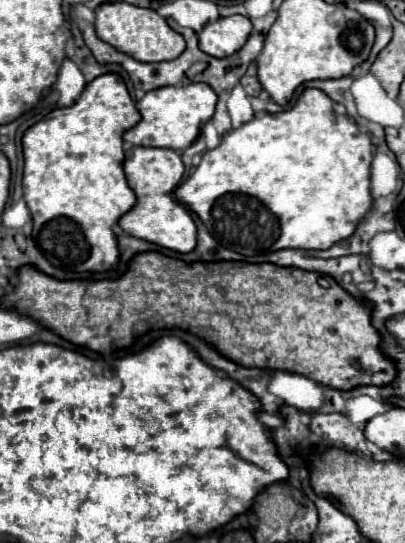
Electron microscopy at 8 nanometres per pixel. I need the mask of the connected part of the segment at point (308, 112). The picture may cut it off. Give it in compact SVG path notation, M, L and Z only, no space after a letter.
M307 88L303 90L303 94L299 96L297 104L287 110L287 112L279 112L279 114L263 114L253 118L251 122L243 124L241 128L229 132L223 136L221 144L213 150L207 150L201 158L201 164L195 168L195 172L175 190L175 196L181 204L189 206L207 226L207 230L211 232L211 236L225 248L235 250L243 256L255 256L255 254L271 254L283 248L301 248L301 250L327 250L333 244L347 240L355 228L365 220L365 216L369 214L371 206L373 206L373 196L371 196L371 188L369 188L369 180L371 180L371 160L373 160L373 144L369 134L361 132L359 126L347 118L345 114L335 112L335 102L317 88Z

